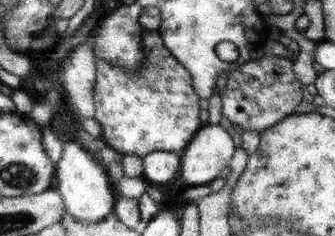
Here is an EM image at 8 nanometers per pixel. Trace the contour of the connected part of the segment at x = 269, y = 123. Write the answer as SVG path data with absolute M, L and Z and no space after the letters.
M264 55L258 60L242 64L227 73L226 86L221 90L222 114L244 131L261 133L273 128L283 118L294 114L302 102L302 84L292 69L293 60L288 57Z

